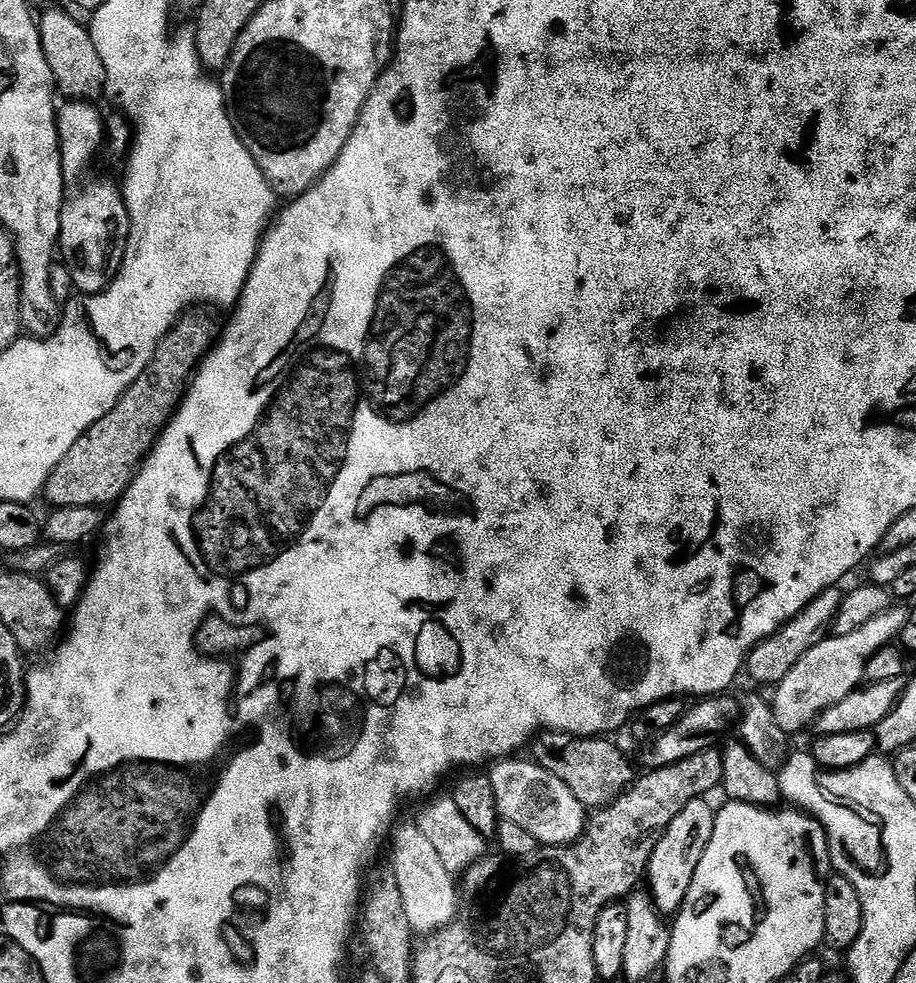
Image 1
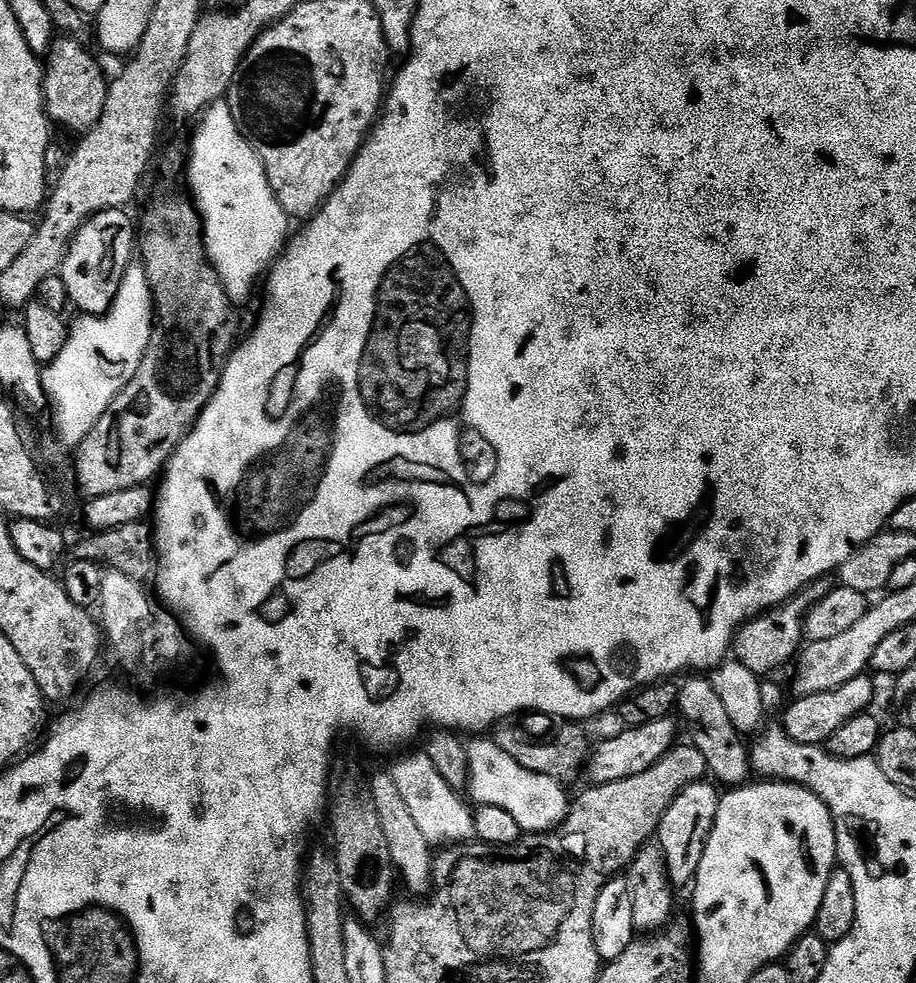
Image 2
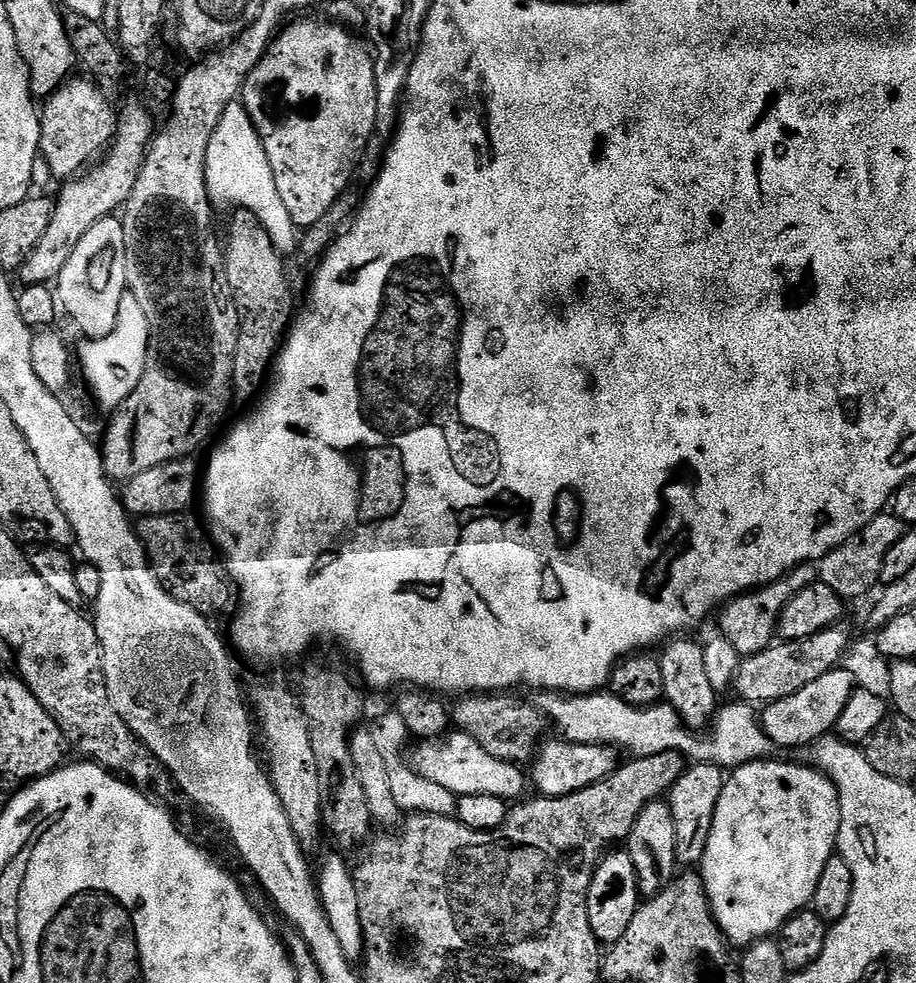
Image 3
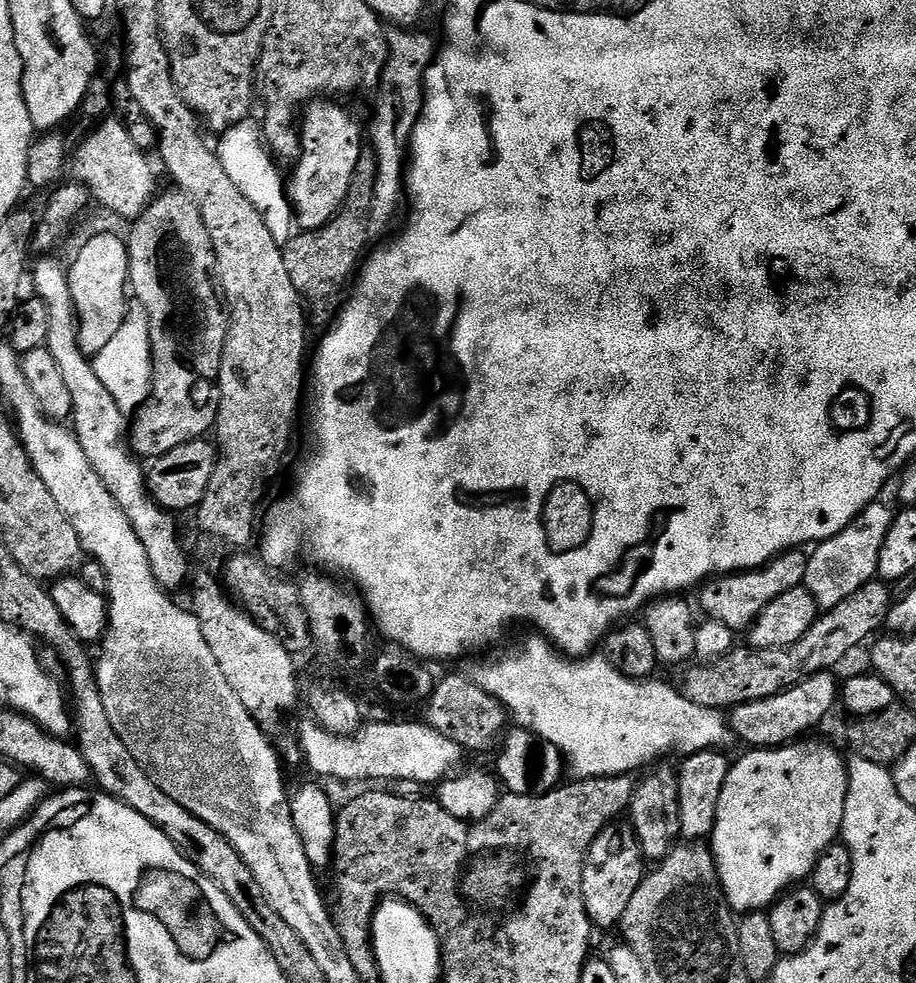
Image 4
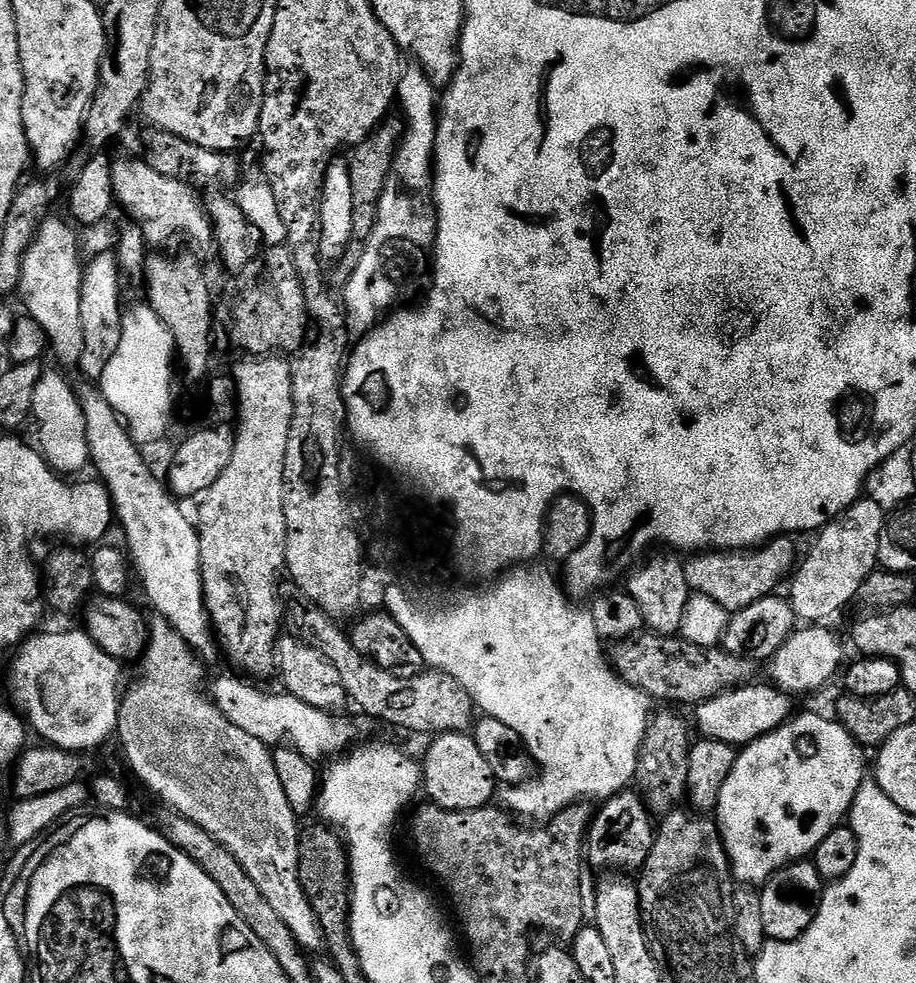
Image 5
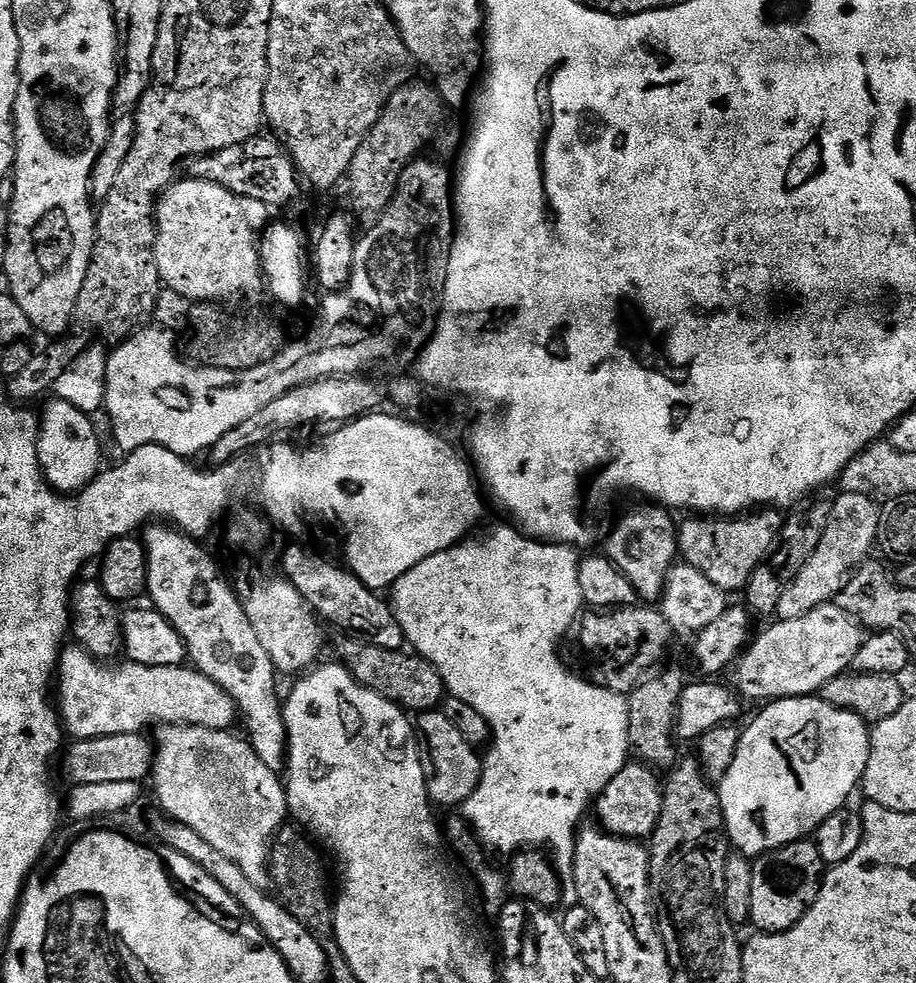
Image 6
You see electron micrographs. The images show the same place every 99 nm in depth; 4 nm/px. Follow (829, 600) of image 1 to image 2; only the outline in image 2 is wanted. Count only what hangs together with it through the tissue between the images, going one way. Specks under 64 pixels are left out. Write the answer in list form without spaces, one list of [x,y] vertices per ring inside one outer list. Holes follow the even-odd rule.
[[[829,574],[818,578],[807,584],[801,592],[795,592],[786,602],[769,608],[767,612],[761,612],[747,624],[743,624],[738,629],[734,641],[735,660],[742,662],[746,670],[750,670],[755,676],[761,678],[767,678],[771,672],[778,671],[783,664],[791,665],[805,643],[806,614],[810,614],[815,604],[822,602],[822,598],[826,598],[826,594],[830,594],[830,590],[834,590],[837,586],[838,580],[835,575]]]

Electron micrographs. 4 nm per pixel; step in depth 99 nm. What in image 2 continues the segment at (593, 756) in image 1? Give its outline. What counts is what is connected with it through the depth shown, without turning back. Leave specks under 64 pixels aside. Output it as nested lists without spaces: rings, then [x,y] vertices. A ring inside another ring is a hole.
[[[541,712],[525,715],[523,719],[501,720],[494,729],[494,739],[503,752],[510,754],[518,766],[534,770],[534,774],[546,774],[561,782],[569,782],[576,775],[581,775],[590,755],[590,743],[584,737],[579,723],[560,722],[552,732],[553,717],[544,716]],[[524,720],[524,724],[522,721]]]

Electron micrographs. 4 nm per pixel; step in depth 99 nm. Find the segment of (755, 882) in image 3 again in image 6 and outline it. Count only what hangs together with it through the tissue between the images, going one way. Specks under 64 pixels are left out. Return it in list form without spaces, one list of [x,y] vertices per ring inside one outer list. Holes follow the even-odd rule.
[[[819,695],[795,696],[785,700],[774,700],[763,705],[764,708],[752,720],[752,725],[741,731],[740,741],[738,742],[738,754],[734,754],[734,763],[730,770],[724,775],[724,779],[719,781],[718,791],[722,802],[722,814],[724,815],[724,829],[728,831],[728,843],[739,855],[755,858],[764,855],[766,852],[773,852],[787,844],[793,844],[799,840],[811,837],[830,814],[834,814],[839,808],[845,807],[849,803],[848,799],[852,796],[852,791],[857,791],[858,785],[864,779],[866,762],[870,758],[870,746],[872,738],[870,735],[870,725],[868,721],[862,719],[858,714],[850,710],[842,710],[830,706],[830,702],[820,699]]]

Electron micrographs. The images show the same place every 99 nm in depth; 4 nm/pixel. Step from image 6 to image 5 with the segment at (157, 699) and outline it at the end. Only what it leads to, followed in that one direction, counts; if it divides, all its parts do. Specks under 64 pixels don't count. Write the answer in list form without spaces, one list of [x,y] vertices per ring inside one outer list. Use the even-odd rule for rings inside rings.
[[[45,630],[37,631],[35,634],[29,635],[15,649],[14,655],[16,657],[12,660],[12,669],[8,672],[8,688],[12,691],[10,695],[11,703],[14,705],[21,717],[26,718],[26,724],[29,729],[32,728],[41,736],[45,745],[61,748],[67,752],[74,752],[77,754],[85,754],[91,748],[100,748],[108,739],[113,739],[116,731],[116,723],[118,722],[118,714],[120,713],[120,697],[122,695],[122,683],[120,684],[120,668],[122,668],[121,661],[116,660],[110,654],[106,654],[106,650],[102,650],[102,646],[98,646],[98,642],[94,642],[94,638],[90,638],[88,633],[83,630],[77,632],[44,632]],[[220,676],[220,677],[217,678],[216,681],[213,682],[213,684],[212,684],[212,681],[211,681],[211,684],[210,684],[210,695],[211,695],[211,697],[212,697],[212,700],[213,700],[213,701],[215,702],[215,704],[218,706],[218,710],[222,710],[222,714],[226,714],[226,718],[230,718],[230,722],[234,722],[234,724],[235,724],[236,726],[238,726],[238,728],[239,728],[240,730],[246,730],[246,734],[250,734],[250,738],[258,738],[262,743],[264,743],[264,744],[266,744],[266,745],[269,745],[269,746],[284,746],[284,745],[287,745],[287,747],[289,747],[289,748],[293,748],[294,750],[298,750],[298,754],[302,754],[304,757],[306,757],[307,760],[311,760],[311,761],[313,761],[313,762],[320,762],[320,759],[322,759],[323,756],[328,756],[328,755],[329,755],[328,757],[331,757],[333,754],[336,754],[336,753],[332,753],[332,754],[331,754],[331,752],[336,752],[336,751],[338,751],[339,748],[342,747],[343,744],[347,742],[347,740],[352,740],[352,739],[353,739],[352,741],[355,741],[355,740],[357,739],[357,737],[355,738],[355,736],[358,735],[359,732],[360,732],[359,726],[356,725],[356,724],[351,724],[351,722],[348,721],[348,720],[343,720],[343,718],[340,717],[340,714],[333,714],[333,713],[330,713],[330,712],[323,712],[322,710],[318,710],[318,709],[315,708],[314,706],[310,706],[310,705],[307,704],[306,702],[302,702],[302,701],[299,700],[298,698],[294,698],[293,696],[290,696],[290,695],[287,695],[287,694],[281,694],[281,696],[271,696],[270,693],[268,693],[268,692],[263,692],[262,689],[260,689],[260,688],[255,688],[255,686],[252,685],[252,684],[247,684],[247,682],[248,682],[248,683],[252,683],[252,682],[249,682],[247,679],[244,679],[244,680],[239,680],[239,678],[236,677],[236,676]]]

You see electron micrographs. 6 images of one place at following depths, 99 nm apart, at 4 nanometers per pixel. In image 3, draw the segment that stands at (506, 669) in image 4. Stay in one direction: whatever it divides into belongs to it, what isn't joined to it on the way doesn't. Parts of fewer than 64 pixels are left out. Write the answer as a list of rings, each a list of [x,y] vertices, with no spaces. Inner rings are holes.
[[[601,690],[591,694],[557,694],[545,691],[537,695],[534,703],[549,721],[556,723],[556,728],[563,739],[571,744],[606,744],[617,750],[625,748],[629,757],[649,756],[650,754],[662,754],[663,752],[680,752],[685,761],[692,764],[713,764],[725,770],[741,768],[743,764],[749,764],[755,760],[766,760],[773,755],[774,745],[764,732],[764,726],[757,709],[751,704],[735,702],[728,704],[717,711],[710,727],[701,734],[699,731],[686,728],[680,722],[678,715],[666,702],[652,705],[650,708],[632,708],[626,702],[612,695],[611,691]]]

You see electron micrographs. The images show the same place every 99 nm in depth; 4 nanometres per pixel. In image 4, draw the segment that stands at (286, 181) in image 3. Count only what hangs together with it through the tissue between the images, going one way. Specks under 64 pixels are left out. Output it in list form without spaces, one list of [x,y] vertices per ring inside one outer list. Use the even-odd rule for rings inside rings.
[[[317,98],[311,103],[307,105],[303,109],[302,112],[302,123],[299,125],[300,129],[300,159],[295,161],[294,167],[296,168],[292,172],[292,180],[291,176],[290,179],[287,181],[286,187],[288,189],[288,199],[292,201],[292,211],[294,213],[294,220],[297,225],[303,231],[306,232],[313,232],[314,230],[318,230],[319,228],[325,228],[335,218],[337,212],[340,211],[341,208],[344,206],[344,199],[346,198],[346,194],[350,190],[350,178],[354,178],[354,166],[358,166],[358,162],[360,161],[360,156],[366,150],[366,128],[359,124],[356,121],[356,116],[354,113],[351,112],[348,108],[343,108],[343,103],[340,102],[333,102],[331,99],[328,98]]]

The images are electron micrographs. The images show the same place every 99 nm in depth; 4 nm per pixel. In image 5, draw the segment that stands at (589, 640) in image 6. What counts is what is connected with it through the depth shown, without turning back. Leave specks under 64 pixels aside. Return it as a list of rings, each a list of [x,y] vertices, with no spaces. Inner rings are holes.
[[[645,631],[613,643],[611,648],[610,663],[627,684],[642,690],[649,698],[657,696],[676,704],[695,706],[757,679],[757,661],[730,654],[722,646],[694,646],[694,642],[686,642],[679,635],[659,636],[657,632]]]

